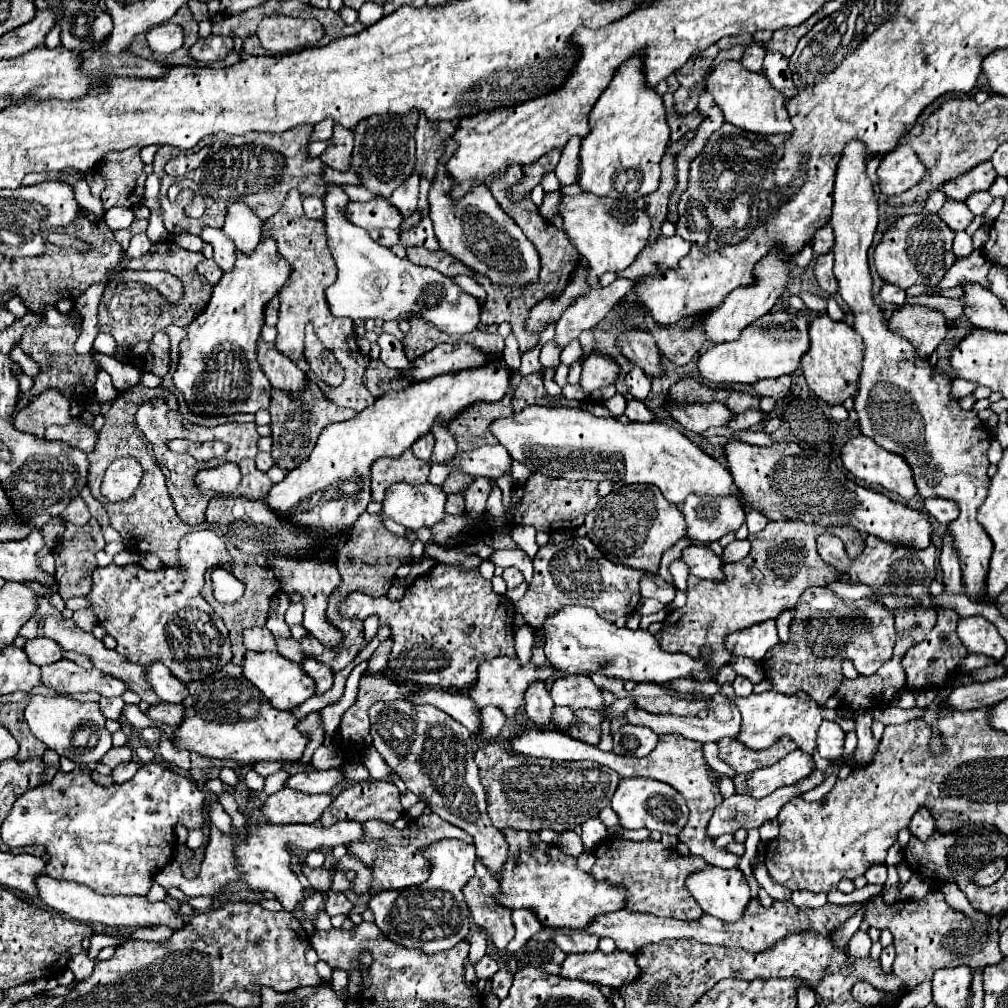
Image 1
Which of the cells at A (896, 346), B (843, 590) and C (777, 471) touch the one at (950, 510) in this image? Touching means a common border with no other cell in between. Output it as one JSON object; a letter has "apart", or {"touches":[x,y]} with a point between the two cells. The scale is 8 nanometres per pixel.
{"A":{"touches":[958,511]},"B":"apart","C":{"touches":[927,513]}}

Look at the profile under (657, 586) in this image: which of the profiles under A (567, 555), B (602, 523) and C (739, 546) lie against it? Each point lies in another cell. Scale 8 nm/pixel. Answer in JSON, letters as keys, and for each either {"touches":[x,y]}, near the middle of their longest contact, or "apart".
{"A":{"touches":[638,585]},"B":{"touches":[650,572]},"C":"apart"}

